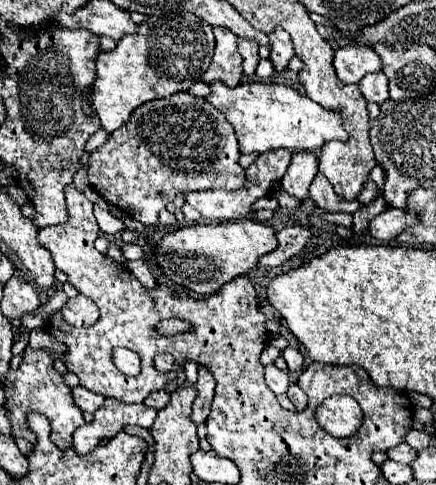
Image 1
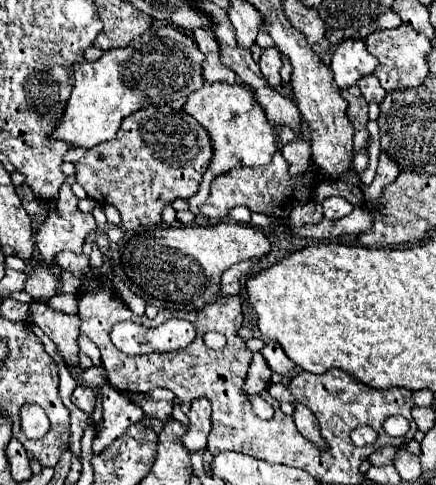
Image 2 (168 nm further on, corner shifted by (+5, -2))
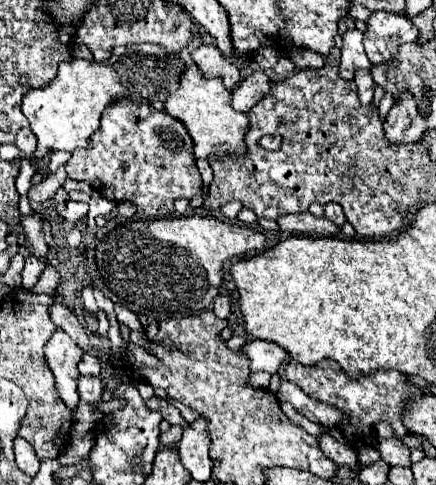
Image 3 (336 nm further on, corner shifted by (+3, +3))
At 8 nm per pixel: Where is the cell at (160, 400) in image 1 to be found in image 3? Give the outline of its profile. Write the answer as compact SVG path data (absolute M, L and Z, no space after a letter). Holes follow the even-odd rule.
M160 402L160 406L158 406L158 410L160 410L160 414L164 416L164 420L168 420L170 424L178 424L178 426L186 426L186 420L180 416L180 412L170 404L170 402Z

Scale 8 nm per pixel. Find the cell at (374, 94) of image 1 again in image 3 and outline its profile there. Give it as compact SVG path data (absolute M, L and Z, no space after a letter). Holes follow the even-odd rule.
M358 70L354 74L354 82L356 82L356 88L358 88L358 100L368 106L372 102L372 96L374 96L374 80L370 76L368 70Z

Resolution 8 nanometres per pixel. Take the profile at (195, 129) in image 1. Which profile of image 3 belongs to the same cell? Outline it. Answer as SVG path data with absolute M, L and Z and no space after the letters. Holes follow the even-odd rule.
M126 98L116 100L102 112L102 126L90 138L90 148L72 152L64 168L68 178L88 182L108 200L132 200L144 218L170 218L174 216L176 198L190 200L202 190L202 178L184 124L178 124L166 112Z

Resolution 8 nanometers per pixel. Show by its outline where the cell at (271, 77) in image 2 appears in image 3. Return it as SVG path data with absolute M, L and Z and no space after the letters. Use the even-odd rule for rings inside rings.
M256 70L250 78L242 80L232 94L232 108L236 112L248 112L266 92L270 90L270 80L262 70Z

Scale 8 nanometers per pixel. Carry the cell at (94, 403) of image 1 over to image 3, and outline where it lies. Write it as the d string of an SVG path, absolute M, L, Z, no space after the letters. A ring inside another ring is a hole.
M80 376L80 386L78 386L80 400L96 402L102 398L102 392L104 392L104 384L98 376Z

